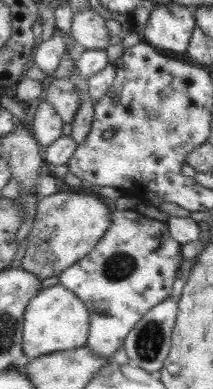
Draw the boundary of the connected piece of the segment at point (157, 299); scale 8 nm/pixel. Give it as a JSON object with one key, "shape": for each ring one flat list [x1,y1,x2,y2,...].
{"shape":[[115,210,111,214,111,223,98,244,78,262,62,271,57,277,60,286,68,288,78,296,88,308,89,335,86,346,94,356,108,361,120,348,128,332,154,308,156,304,171,298,172,286,176,280,176,272,185,262,182,257,181,244,169,235,166,222,158,221,143,215,138,210]]}

